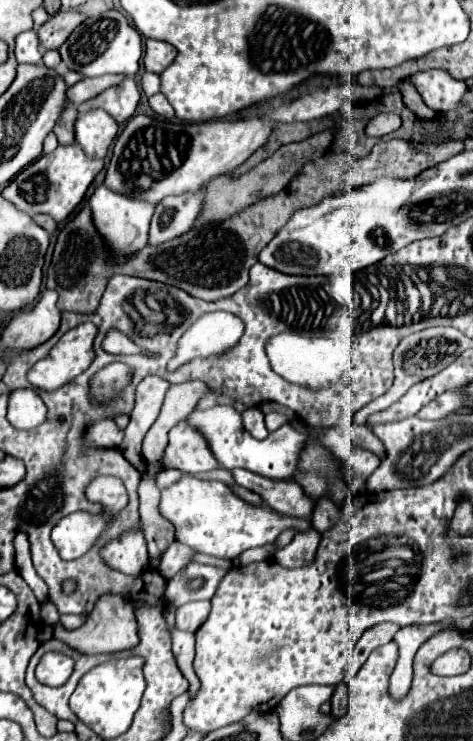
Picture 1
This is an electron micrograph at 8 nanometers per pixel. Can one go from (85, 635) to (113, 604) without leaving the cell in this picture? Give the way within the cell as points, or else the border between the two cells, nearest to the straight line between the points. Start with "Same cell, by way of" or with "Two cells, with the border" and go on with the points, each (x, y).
Same cell, by way of (94, 634)

